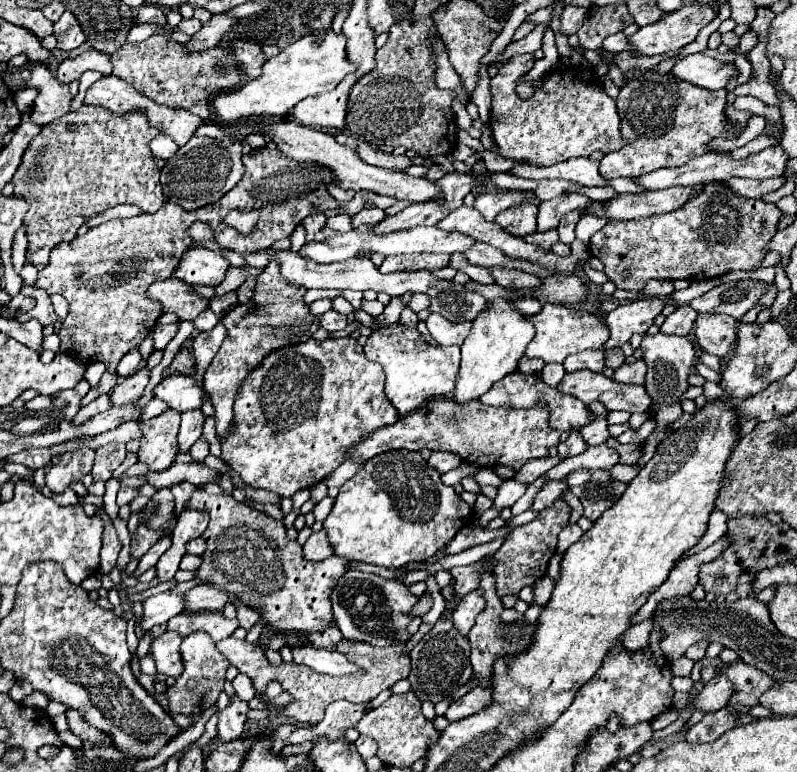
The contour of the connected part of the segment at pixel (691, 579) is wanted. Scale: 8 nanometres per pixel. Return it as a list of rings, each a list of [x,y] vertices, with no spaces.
[[[721,537],[721,539],[715,541],[711,547],[707,547],[707,549],[703,549],[703,551],[695,553],[695,555],[689,555],[689,557],[681,559],[681,561],[673,567],[669,579],[667,579],[667,581],[647,599],[647,603],[633,615],[633,625],[637,625],[637,623],[649,619],[649,617],[655,613],[655,609],[657,609],[657,605],[659,605],[661,601],[671,599],[671,597],[689,595],[689,593],[695,589],[697,581],[699,581],[699,567],[701,567],[703,563],[715,561],[715,559],[717,559],[727,547],[731,547],[731,545],[733,545],[733,541],[731,541],[729,537]]]

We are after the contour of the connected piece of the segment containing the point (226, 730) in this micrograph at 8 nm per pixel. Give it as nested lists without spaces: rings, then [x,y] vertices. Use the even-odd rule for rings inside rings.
[[[237,695],[231,697],[231,703],[217,713],[219,717],[219,725],[217,725],[217,739],[221,743],[229,743],[229,741],[235,741],[241,737],[243,733],[243,723],[245,723],[245,715],[247,715],[247,703],[241,701]]]

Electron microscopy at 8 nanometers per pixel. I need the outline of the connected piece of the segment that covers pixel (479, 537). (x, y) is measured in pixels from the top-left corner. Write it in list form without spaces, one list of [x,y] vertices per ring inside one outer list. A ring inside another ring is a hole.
[[[465,525],[457,535],[455,539],[445,547],[445,553],[447,555],[455,555],[455,553],[461,553],[465,551],[467,547],[473,547],[473,545],[481,545],[481,543],[489,543],[497,537],[501,537],[503,533],[507,533],[509,527],[503,527],[503,529],[497,529],[497,531],[491,531],[491,529],[481,529],[479,525]]]

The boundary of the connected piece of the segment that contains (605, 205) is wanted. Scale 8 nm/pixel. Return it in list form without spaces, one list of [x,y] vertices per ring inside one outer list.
[[[691,185],[691,187],[671,187],[663,191],[647,191],[641,195],[619,195],[617,199],[593,203],[587,207],[587,213],[595,213],[609,219],[639,219],[651,215],[663,215],[677,211],[697,195],[705,185]]]

